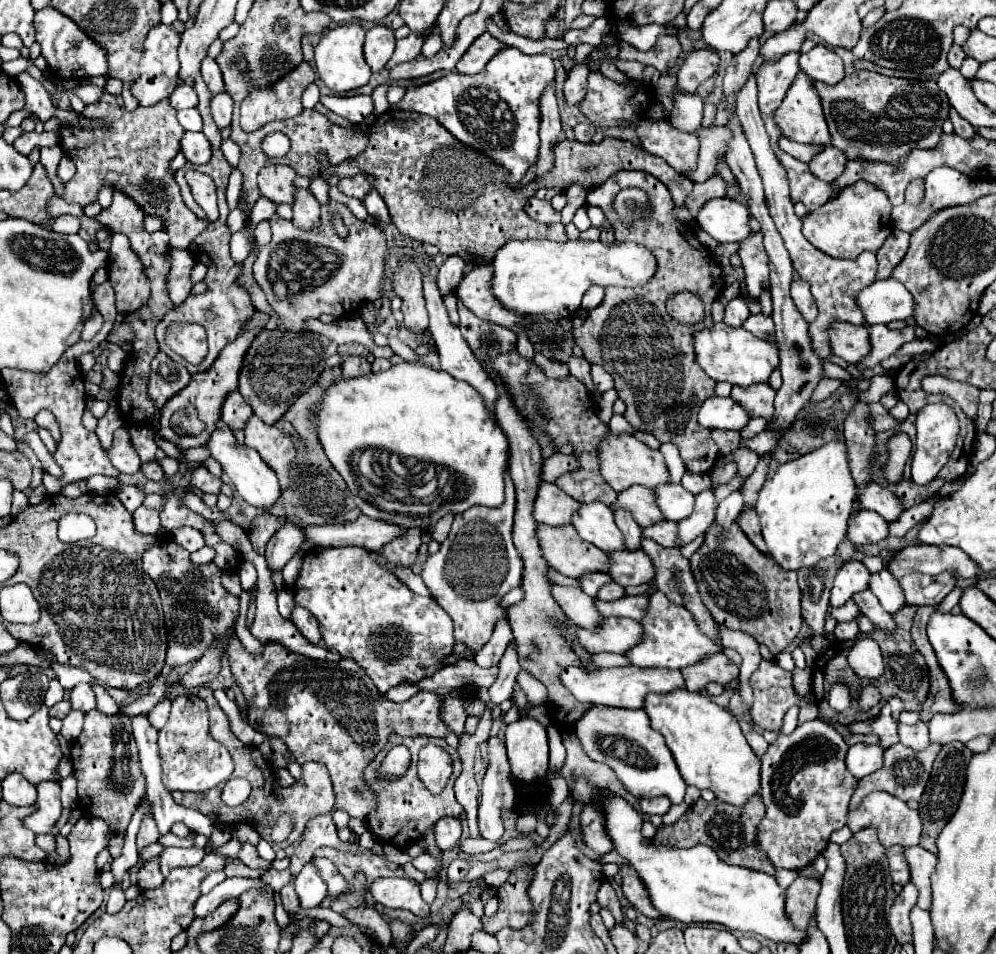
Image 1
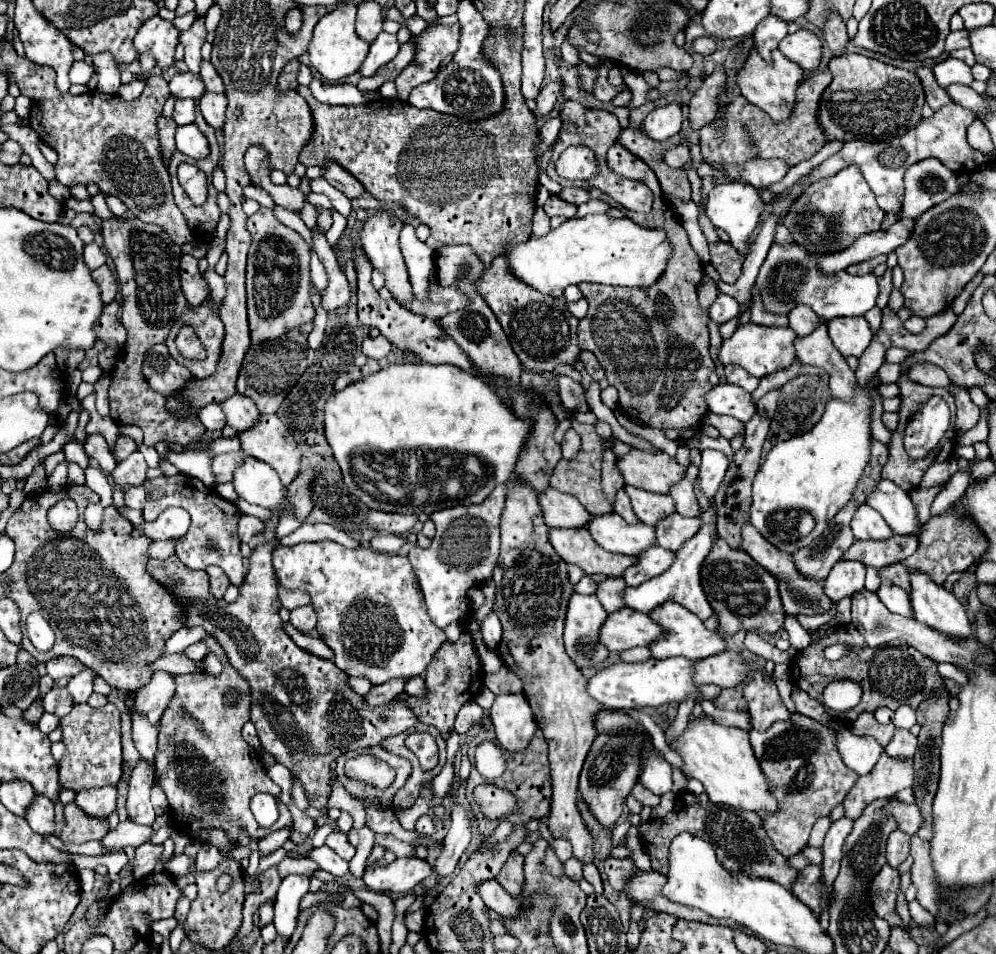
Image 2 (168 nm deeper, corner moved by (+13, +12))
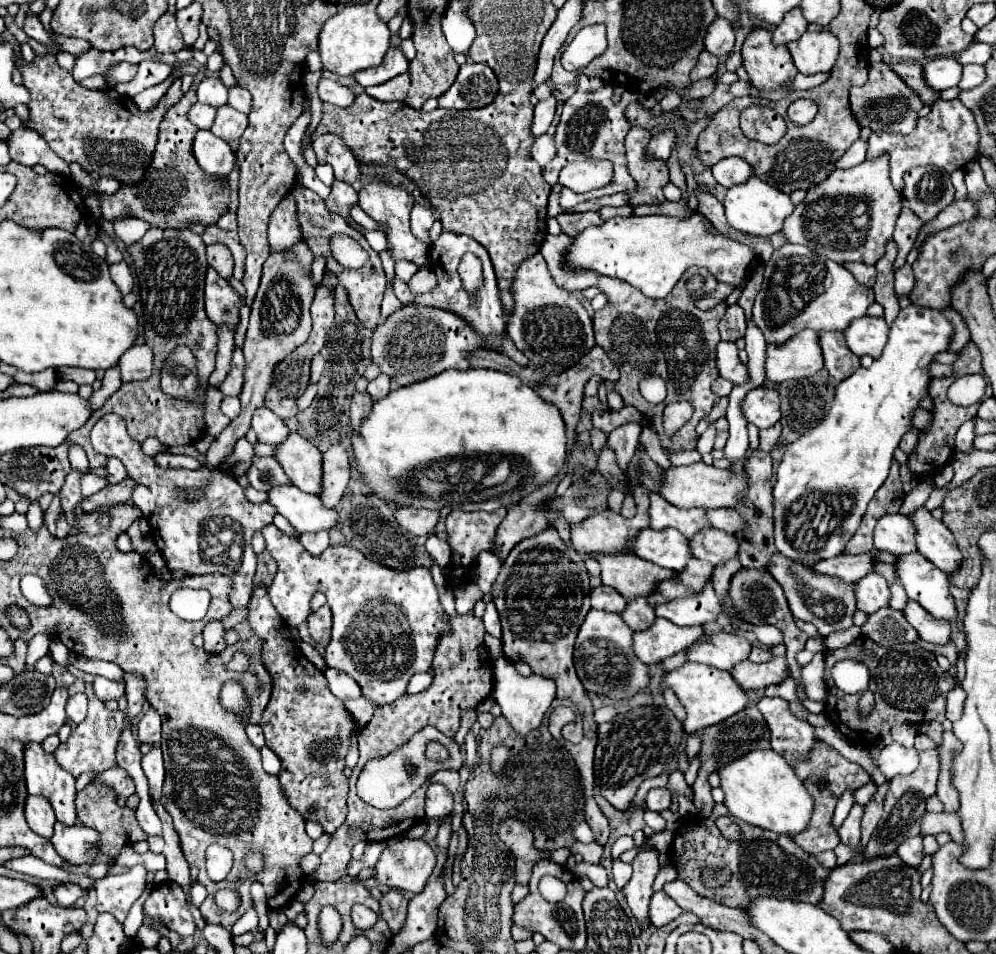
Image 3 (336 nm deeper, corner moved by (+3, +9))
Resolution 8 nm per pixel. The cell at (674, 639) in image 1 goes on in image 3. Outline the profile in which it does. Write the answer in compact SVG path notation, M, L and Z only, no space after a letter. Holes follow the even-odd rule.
M721 630L721 632L709 634L709 640L699 638L695 644L691 644L687 648L687 660L711 664L719 670L731 670L737 662L745 660L749 652L751 652L749 640Z

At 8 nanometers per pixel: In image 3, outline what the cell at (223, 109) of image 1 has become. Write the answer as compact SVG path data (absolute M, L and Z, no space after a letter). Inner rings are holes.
M223 104L217 108L217 116L211 126L211 132L215 136L219 136L231 144L241 138L245 128L247 128L247 114L231 108L229 104Z

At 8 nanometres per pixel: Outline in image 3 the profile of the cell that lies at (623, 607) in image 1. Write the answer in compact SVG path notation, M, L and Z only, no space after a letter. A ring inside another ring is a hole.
M707 580L699 594L657 604L655 614L679 626L699 626L699 624L703 626L703 624L715 622L717 616L721 614L721 604L713 590L713 580Z

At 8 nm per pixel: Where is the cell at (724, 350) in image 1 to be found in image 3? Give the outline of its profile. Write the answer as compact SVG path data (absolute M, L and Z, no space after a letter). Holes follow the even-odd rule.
M803 330L783 344L767 344L765 376L771 384L809 378L823 368L817 334Z

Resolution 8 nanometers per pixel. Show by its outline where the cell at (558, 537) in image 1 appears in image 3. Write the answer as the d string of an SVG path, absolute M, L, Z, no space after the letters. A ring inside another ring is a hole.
M591 554L601 566L601 580L607 586L613 586L627 600L635 596L649 596L655 588L655 582L675 576L673 570L649 564L647 560L631 554Z

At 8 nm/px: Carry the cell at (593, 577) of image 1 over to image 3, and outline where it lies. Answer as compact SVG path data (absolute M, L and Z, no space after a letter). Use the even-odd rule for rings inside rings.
M601 584L591 590L591 606L607 612L623 612L625 598L619 592L615 592L615 588Z

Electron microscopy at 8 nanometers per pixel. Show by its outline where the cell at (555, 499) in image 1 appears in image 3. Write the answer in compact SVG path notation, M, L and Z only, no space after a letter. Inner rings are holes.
M635 486L635 504L637 504L637 514L631 519L623 518L618 513L608 509L603 512L593 512L585 520L571 524L571 546L581 552L581 554L593 554L593 552L625 552L627 538L633 536L639 528L649 526L647 520L647 504L649 504L649 490L645 486Z

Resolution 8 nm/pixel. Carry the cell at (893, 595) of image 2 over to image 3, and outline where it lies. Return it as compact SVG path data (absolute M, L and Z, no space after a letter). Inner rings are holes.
M907 600L907 606L903 608L903 616L927 642L945 644L951 636L951 626L945 620L935 620L929 612L923 612L919 602L915 600Z

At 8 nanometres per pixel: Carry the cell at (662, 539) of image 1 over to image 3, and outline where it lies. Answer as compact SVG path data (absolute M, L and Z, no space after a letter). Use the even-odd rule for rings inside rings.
M703 528L699 530L691 542L689 542L691 554L699 560L707 560L713 566L729 560L729 558L737 558L737 544L735 544L735 536L727 534L723 530L717 528Z

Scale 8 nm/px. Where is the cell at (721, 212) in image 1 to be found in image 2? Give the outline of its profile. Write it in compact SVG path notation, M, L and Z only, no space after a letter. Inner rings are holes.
M729 181L729 183L715 185L711 189L711 193L707 195L707 215L709 215L709 219L713 221L713 225L717 229L723 229L729 235L731 245L739 251L739 255L747 253L749 237L751 237L753 229L757 227L757 221L759 221L763 211L765 211L765 203L761 201L759 191L753 189L751 185Z

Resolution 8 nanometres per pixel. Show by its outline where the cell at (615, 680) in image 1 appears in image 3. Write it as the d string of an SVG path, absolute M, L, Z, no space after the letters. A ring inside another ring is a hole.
M685 662L681 668L665 672L661 676L661 680L663 680L663 690L671 688L675 692L675 696L679 698L681 706L685 708L685 712L687 712L685 732L689 732L689 734L695 732L695 730L719 724L719 722L727 720L729 716L737 714L739 710L743 710L747 706L747 696L735 684L735 680L731 678L731 674L723 672L719 668L711 668L707 664Z

